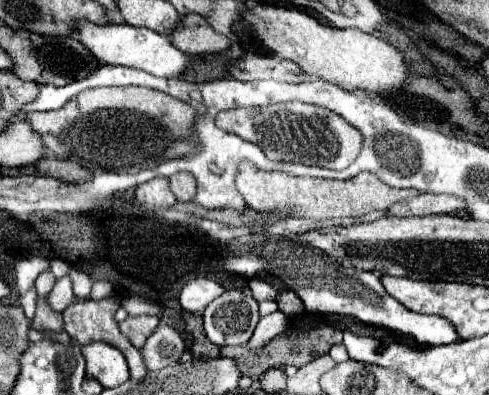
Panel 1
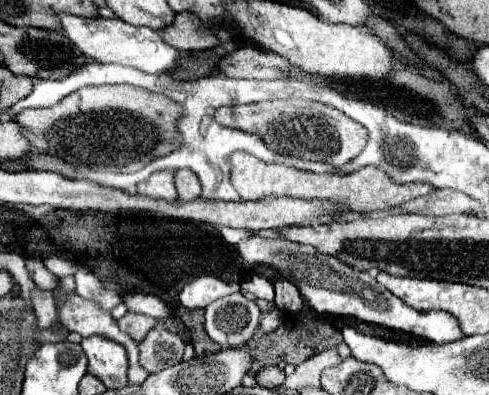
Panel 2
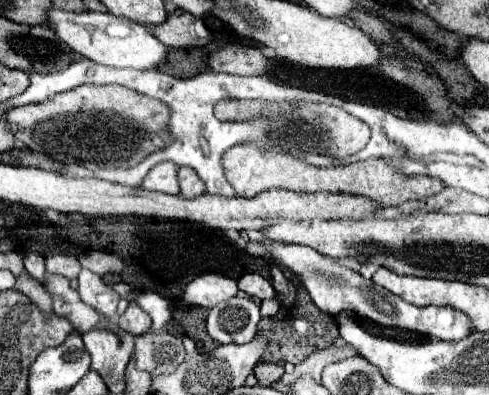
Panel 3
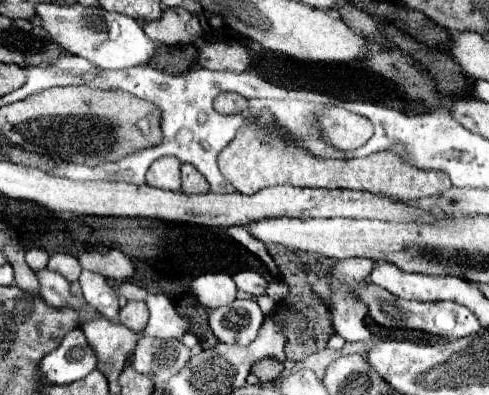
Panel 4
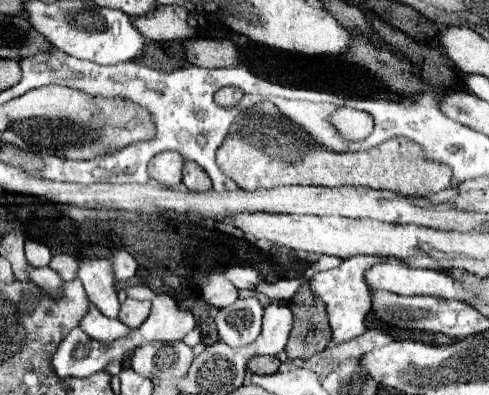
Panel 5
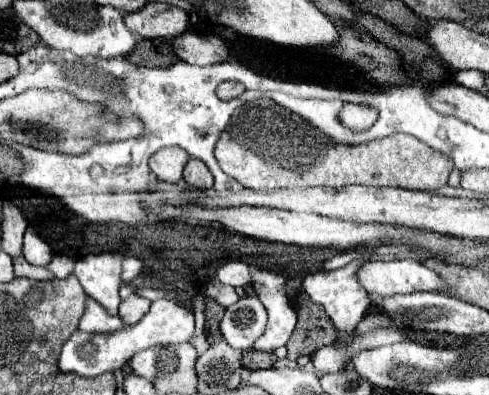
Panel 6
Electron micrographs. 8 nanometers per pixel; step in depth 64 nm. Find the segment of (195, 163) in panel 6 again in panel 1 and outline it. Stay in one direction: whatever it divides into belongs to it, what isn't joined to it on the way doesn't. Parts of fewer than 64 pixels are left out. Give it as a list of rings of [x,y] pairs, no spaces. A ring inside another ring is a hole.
[[[178,172],[170,176],[170,186],[178,202],[190,202],[196,196],[196,180],[188,172]]]

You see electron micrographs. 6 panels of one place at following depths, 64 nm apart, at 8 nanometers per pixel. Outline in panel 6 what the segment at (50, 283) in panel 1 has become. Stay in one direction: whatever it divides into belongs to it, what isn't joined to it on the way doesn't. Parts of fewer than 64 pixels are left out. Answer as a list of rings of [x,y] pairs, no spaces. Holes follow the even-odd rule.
[[[31,227],[24,234],[24,258],[38,266],[46,266],[52,260],[50,246]]]

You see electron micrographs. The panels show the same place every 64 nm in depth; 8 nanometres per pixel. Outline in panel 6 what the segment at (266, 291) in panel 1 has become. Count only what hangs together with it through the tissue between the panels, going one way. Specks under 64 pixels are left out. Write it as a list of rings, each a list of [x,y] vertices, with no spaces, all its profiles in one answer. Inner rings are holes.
[[[228,262],[228,264],[222,264],[218,270],[216,270],[216,278],[222,282],[222,284],[230,284],[234,288],[238,286],[246,286],[252,282],[250,278],[250,272],[248,272],[248,266],[244,262]]]

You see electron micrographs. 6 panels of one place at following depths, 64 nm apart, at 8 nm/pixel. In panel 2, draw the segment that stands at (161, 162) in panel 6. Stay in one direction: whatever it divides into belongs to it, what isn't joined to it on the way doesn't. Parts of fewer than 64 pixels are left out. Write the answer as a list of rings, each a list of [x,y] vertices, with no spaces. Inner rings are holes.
[[[158,170],[150,174],[148,180],[138,184],[138,192],[142,196],[150,198],[162,198],[162,200],[176,200],[176,188],[174,188],[174,172],[172,170]]]

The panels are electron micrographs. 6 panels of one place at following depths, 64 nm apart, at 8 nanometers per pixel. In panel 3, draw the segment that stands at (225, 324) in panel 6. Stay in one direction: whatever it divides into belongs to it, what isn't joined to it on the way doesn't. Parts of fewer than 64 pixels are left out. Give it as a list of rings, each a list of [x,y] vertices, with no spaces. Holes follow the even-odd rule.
[[[234,296],[210,308],[206,328],[220,344],[246,344],[254,340],[260,318],[260,308],[252,298]]]

